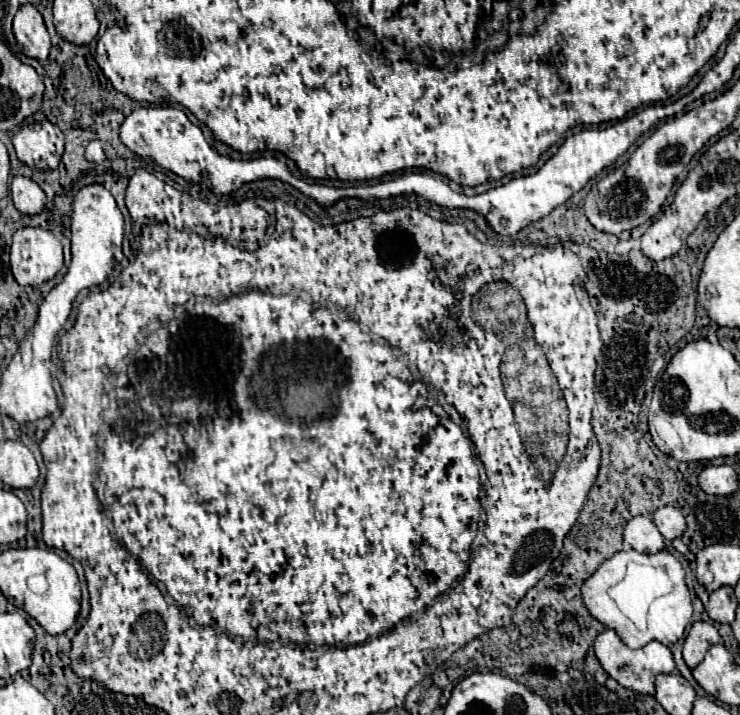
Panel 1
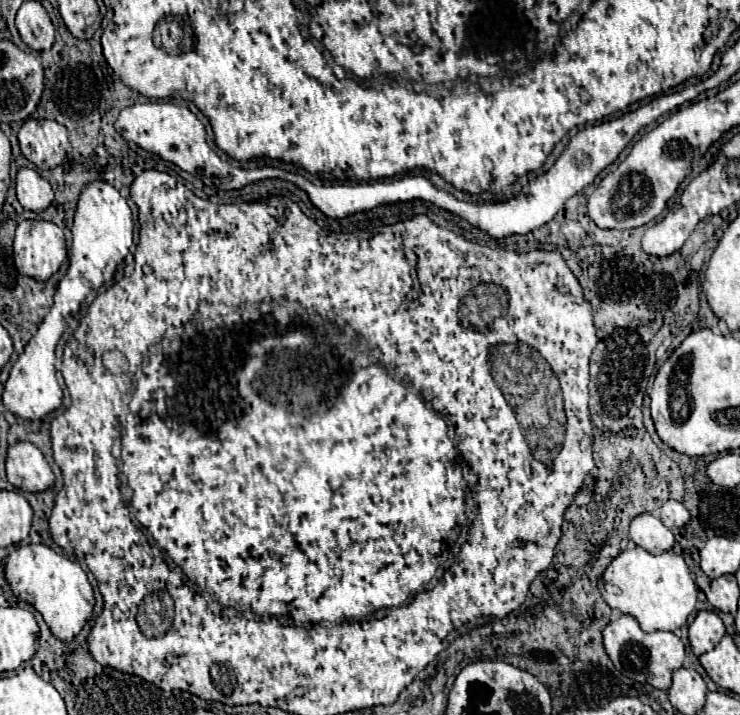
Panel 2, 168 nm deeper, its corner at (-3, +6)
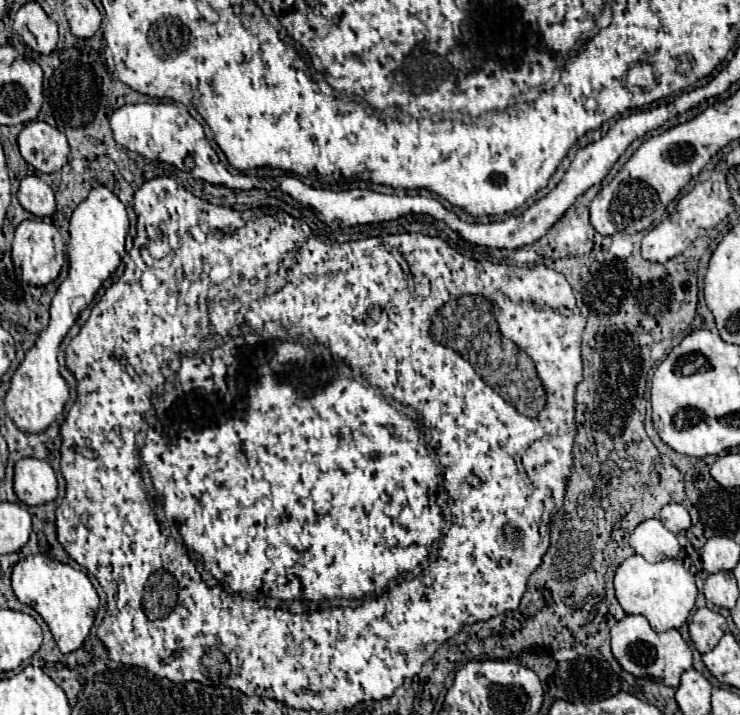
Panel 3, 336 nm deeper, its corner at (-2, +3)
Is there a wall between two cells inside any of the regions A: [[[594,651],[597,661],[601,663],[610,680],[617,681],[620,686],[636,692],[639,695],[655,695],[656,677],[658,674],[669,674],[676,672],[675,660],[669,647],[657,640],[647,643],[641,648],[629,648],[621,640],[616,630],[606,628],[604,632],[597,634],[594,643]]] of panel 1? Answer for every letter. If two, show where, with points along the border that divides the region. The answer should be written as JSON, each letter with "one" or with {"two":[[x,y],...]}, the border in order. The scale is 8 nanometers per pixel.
{"A":"one"}

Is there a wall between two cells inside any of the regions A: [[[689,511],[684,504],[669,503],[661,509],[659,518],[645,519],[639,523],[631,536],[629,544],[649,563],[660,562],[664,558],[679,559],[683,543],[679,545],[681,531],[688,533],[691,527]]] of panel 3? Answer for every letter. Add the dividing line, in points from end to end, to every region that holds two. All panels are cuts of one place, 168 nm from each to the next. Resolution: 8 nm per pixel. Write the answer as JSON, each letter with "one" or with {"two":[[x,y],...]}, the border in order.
{"A":{"two":[[658,518],[673,533],[679,535]]}}

